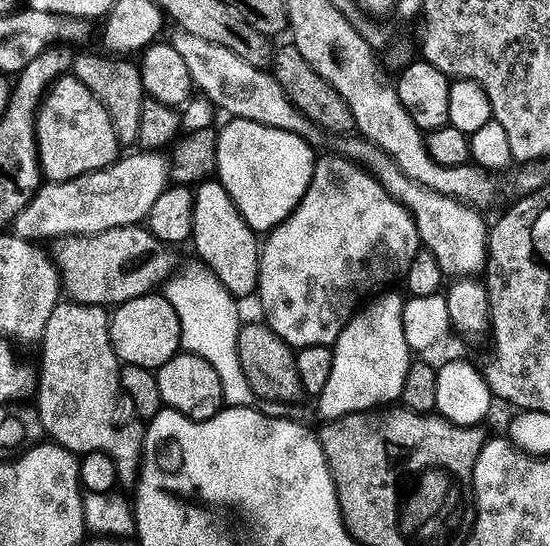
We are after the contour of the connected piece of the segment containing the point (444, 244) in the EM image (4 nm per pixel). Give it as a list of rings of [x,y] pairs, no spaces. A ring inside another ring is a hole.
[[[357,134],[341,137],[337,151],[348,160],[362,165],[410,212],[416,222],[416,230],[421,245],[436,258],[443,275],[448,278],[473,277],[484,269],[489,240],[487,221],[482,221],[483,213],[469,204],[440,194],[428,186],[420,186],[412,178],[405,176],[395,166],[388,154],[381,152],[370,140]]]

